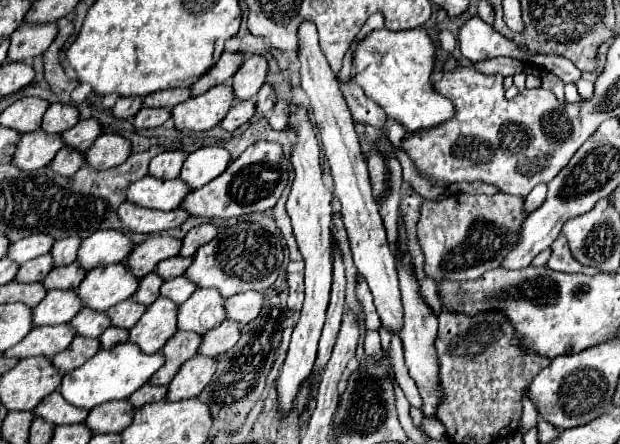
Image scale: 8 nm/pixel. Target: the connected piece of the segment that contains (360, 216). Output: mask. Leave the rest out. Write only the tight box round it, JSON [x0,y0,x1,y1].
[298,21,402,331]

